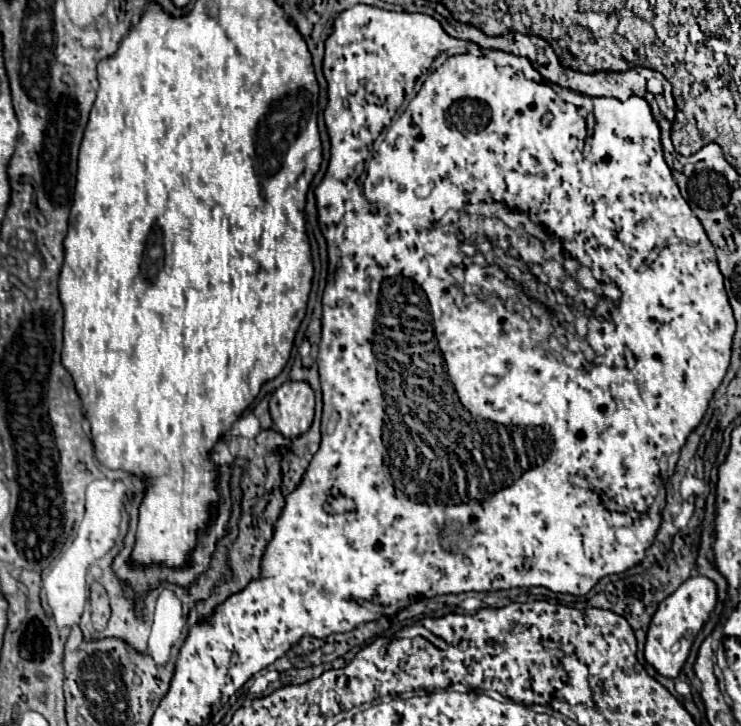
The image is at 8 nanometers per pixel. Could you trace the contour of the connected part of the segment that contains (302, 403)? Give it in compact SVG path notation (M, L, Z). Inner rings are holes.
M287 380L271 394L269 412L275 430L279 430L285 438L301 436L313 422L315 398L311 386L307 382Z

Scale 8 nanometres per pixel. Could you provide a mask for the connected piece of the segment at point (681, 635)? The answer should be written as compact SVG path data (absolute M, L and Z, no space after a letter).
M697 574L685 580L671 596L667 596L657 612L653 614L653 620L649 624L647 642L645 642L645 660L667 678L677 678L683 664L687 662L687 656L691 652L691 646L695 642L695 636L701 632L703 624L709 620L709 614L713 612L717 604L717 586L713 580Z

